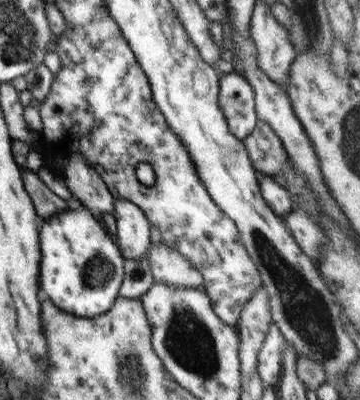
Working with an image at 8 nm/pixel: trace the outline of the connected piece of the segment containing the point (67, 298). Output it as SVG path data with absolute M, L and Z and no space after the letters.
M78 206L72 207L65 209L65 211L59 211L59 213L51 215L51 217L45 218L39 237L42 255L39 272L39 286L40 290L44 292L44 298L50 300L58 309L65 311L67 314L81 318L95 318L95 315L101 315L109 311L118 297L119 288L121 287L121 282L123 281L125 259L123 259L123 256L121 255L121 250L119 250L115 243L113 243L113 241L109 238L109 233L107 228L104 227L103 222L99 221L99 219L95 217L89 209L84 209Z

